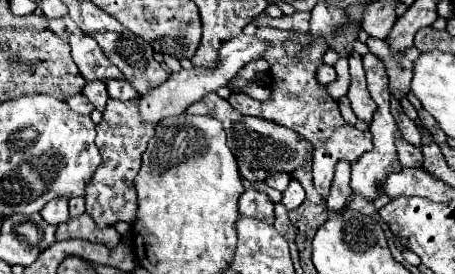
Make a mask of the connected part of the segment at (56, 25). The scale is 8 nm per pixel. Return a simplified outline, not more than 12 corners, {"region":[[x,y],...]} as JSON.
{"region":[[69,16],[49,30],[71,46],[85,80],[123,78],[97,42]]}

